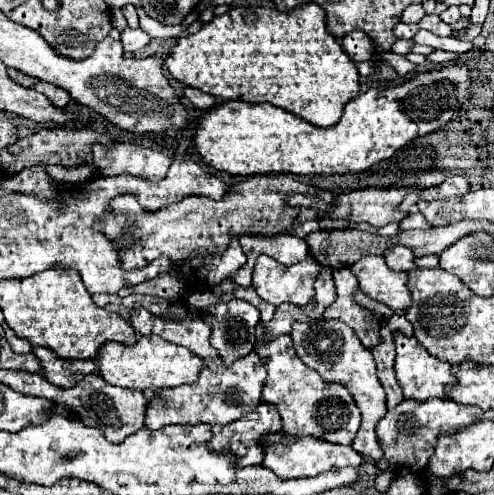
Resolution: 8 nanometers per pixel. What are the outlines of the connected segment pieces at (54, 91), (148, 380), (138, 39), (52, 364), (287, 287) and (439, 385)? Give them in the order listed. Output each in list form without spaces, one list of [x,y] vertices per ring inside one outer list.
[[[39,81],[33,89],[39,91],[39,93],[43,93],[55,107],[61,107],[61,109],[63,109],[63,107],[69,103],[69,99],[71,99],[65,89],[57,87],[57,85],[51,85],[51,83],[45,83],[45,81]]]
[[[155,335],[141,337],[135,345],[123,345],[123,343],[109,341],[99,347],[95,361],[97,361],[99,375],[109,385],[137,389],[137,391],[165,389],[165,387],[179,387],[185,383],[193,383],[203,365],[203,361],[197,355],[193,355],[189,349],[163,341],[161,337],[155,337]]]
[[[127,27],[121,33],[121,43],[123,43],[125,51],[133,51],[135,53],[135,51],[143,49],[149,41],[151,41],[151,37],[143,29],[131,29],[131,27]]]
[[[35,347],[33,353],[39,357],[43,365],[43,375],[49,383],[69,389],[75,387],[85,375],[95,371],[95,361],[93,359],[63,359],[55,355],[47,347]]]
[[[259,255],[253,269],[253,289],[263,301],[279,307],[281,303],[307,305],[315,291],[313,283],[321,265],[305,257],[295,265],[281,265],[267,255]]]
[[[397,333],[397,335],[393,335],[393,339],[395,339],[395,347],[397,347],[395,373],[397,373],[397,379],[401,383],[405,399],[427,401],[433,397],[445,397],[445,387],[455,381],[455,377],[451,375],[451,365],[429,355],[425,351],[425,347],[415,337],[405,337],[405,335]]]

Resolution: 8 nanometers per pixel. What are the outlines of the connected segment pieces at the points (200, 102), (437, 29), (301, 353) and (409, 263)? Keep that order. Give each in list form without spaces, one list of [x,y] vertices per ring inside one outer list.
[[[185,87],[185,89],[183,89],[183,97],[187,97],[187,99],[189,99],[197,109],[201,109],[201,111],[207,111],[207,109],[211,109],[211,107],[215,105],[215,97],[213,97],[213,95],[207,95],[207,93],[197,91],[197,89]]]
[[[425,15],[425,17],[421,19],[419,27],[421,27],[421,29],[427,29],[427,31],[431,31],[431,33],[435,33],[435,35],[441,35],[441,37],[451,35],[451,31],[453,31],[451,25],[443,23],[437,15]]]
[[[317,319],[317,321],[307,321],[307,323],[293,323],[293,331],[291,331],[291,339],[293,339],[293,347],[297,357],[309,365],[313,371],[317,371],[323,381],[333,381],[333,383],[341,383],[349,389],[349,393],[353,395],[359,411],[361,411],[361,427],[357,431],[357,437],[353,439],[351,447],[369,457],[373,463],[377,463],[383,457],[375,427],[379,423],[379,419],[385,417],[387,407],[385,407],[385,391],[377,379],[377,371],[375,371],[375,361],[373,355],[367,347],[361,345],[361,341],[357,339],[355,331],[335,319]]]
[[[395,245],[395,247],[389,247],[387,253],[385,253],[385,261],[387,261],[387,267],[393,269],[393,271],[413,271],[417,265],[413,263],[413,253],[403,247],[403,245]]]

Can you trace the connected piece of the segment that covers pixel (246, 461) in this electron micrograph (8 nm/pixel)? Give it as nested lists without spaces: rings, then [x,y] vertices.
[[[261,401],[257,411],[243,415],[237,423],[227,427],[213,427],[211,447],[217,451],[231,451],[241,467],[261,463],[265,451],[261,451],[261,435],[281,431],[281,417],[271,403]]]

